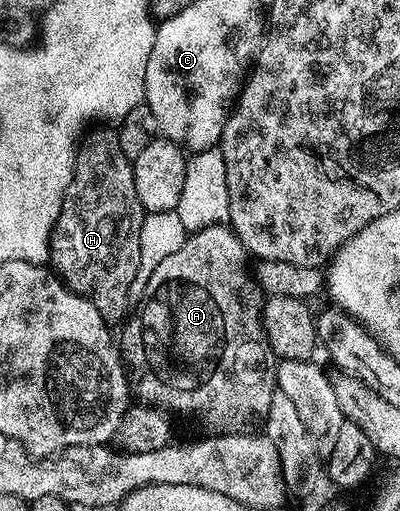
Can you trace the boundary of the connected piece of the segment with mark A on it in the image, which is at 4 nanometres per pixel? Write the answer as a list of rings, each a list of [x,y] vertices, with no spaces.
[[[223,224],[220,226],[209,226],[208,228],[204,228],[203,230],[195,230],[193,233],[187,237],[186,243],[183,244],[180,248],[176,248],[176,252],[172,252],[172,256],[164,256],[164,260],[160,260],[155,264],[155,266],[149,271],[148,274],[148,282],[149,289],[147,289],[140,305],[137,307],[136,312],[131,313],[128,321],[125,323],[124,329],[126,331],[122,334],[122,340],[120,336],[120,350],[124,355],[125,365],[128,367],[129,373],[132,375],[133,381],[136,383],[136,394],[138,394],[143,403],[147,406],[156,406],[159,410],[163,412],[169,412],[171,415],[174,414],[191,414],[192,417],[198,418],[198,422],[203,426],[205,433],[210,436],[217,436],[219,434],[245,434],[247,432],[254,432],[259,429],[265,423],[266,418],[269,416],[269,409],[272,408],[272,398],[273,392],[276,389],[276,383],[278,381],[278,363],[279,359],[276,357],[274,350],[268,344],[268,340],[266,339],[266,333],[264,332],[264,328],[262,327],[262,304],[264,301],[264,294],[262,290],[259,289],[259,283],[255,281],[253,277],[251,279],[248,275],[242,271],[242,261],[248,258],[247,251],[245,247],[242,245],[240,239],[238,239],[237,234],[234,233],[233,229],[229,225]]]

